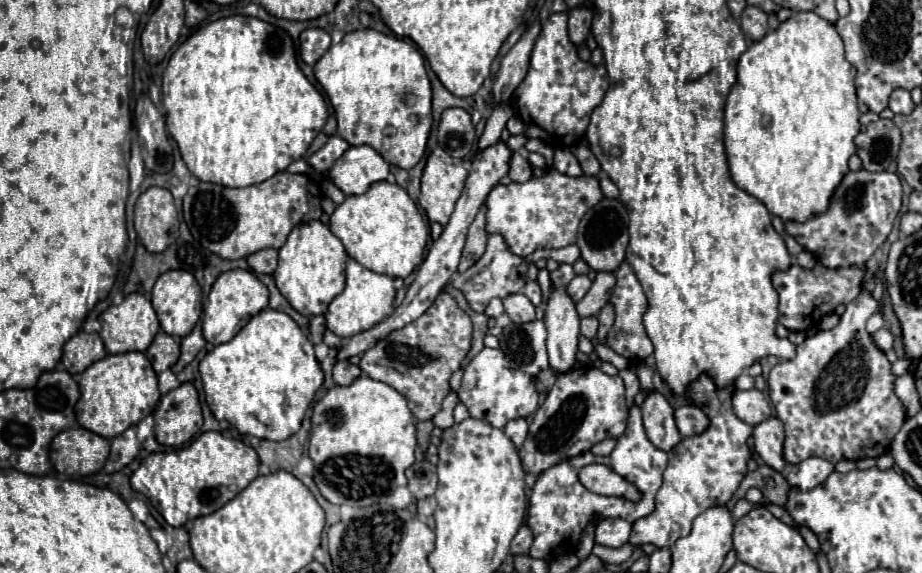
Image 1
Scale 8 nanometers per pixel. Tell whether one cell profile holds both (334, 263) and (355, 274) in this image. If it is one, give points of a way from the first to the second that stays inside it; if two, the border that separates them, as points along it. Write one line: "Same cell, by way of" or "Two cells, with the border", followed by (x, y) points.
Two cells, with the border (325, 316), (331, 301), (339, 293), (342, 293), (345, 288), (345, 269), (350, 258)

